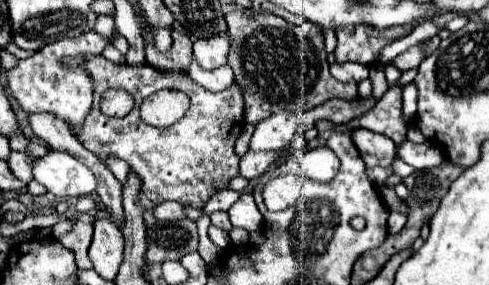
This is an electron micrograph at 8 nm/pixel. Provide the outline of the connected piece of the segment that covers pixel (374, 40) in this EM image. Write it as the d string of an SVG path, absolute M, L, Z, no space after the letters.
M416 22L416 24L400 24L400 26L390 26L390 28L374 28L374 26L370 26L370 24L354 24L354 26L338 26L336 28L336 38L338 38L338 46L336 46L336 50L334 50L334 56L336 56L336 62L338 64L342 64L342 62L358 62L358 64L364 64L364 66L374 66L374 64L378 64L378 58L380 58L380 50L386 46L386 44L390 44L390 42L394 42L394 40L398 40L398 38L404 38L406 34L410 34L416 26L418 26L420 22Z

